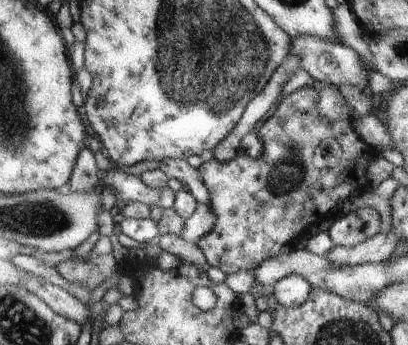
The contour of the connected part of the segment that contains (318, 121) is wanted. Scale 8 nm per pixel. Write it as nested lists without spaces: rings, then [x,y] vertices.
[[[317,81],[314,86],[298,89],[291,95],[288,95],[278,104],[272,117],[268,117],[264,121],[258,133],[263,149],[259,157],[254,159],[254,157],[250,157],[250,155],[241,153],[230,162],[220,162],[218,158],[213,158],[211,161],[203,163],[199,171],[206,188],[209,190],[211,200],[210,207],[215,212],[217,223],[215,224],[214,230],[207,237],[204,237],[197,246],[204,254],[210,266],[219,268],[222,272],[226,273],[227,276],[239,273],[240,271],[254,271],[262,265],[262,263],[268,261],[268,259],[273,259],[281,255],[284,245],[293,245],[294,241],[306,234],[306,231],[310,228],[315,227],[325,219],[329,219],[330,213],[334,211],[340,203],[348,200],[354,193],[362,193],[362,191],[368,189],[370,183],[366,178],[366,166],[380,154],[358,136],[357,129],[353,125],[353,111],[354,109],[351,107],[349,100],[343,95],[340,88]]]

